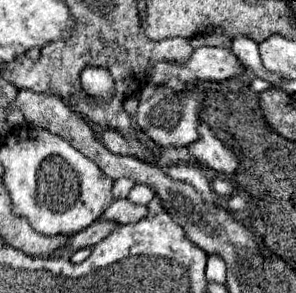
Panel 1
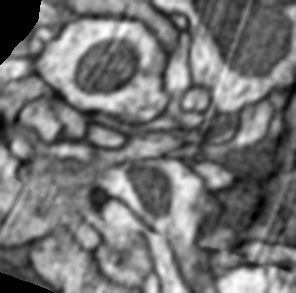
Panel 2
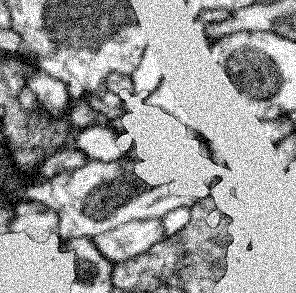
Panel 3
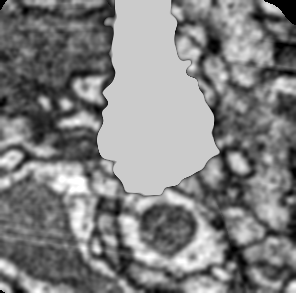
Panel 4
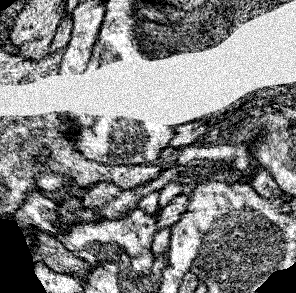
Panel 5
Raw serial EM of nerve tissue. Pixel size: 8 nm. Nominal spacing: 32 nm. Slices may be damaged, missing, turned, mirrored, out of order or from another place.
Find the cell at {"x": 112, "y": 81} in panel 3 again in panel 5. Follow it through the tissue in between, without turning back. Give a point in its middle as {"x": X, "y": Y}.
{"x": 174, "y": 210}

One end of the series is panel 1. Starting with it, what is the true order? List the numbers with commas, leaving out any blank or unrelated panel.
1, 4, 5, 2, 3

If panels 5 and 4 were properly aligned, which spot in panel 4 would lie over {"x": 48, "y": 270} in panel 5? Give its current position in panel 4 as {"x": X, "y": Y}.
{"x": 280, "y": 266}

